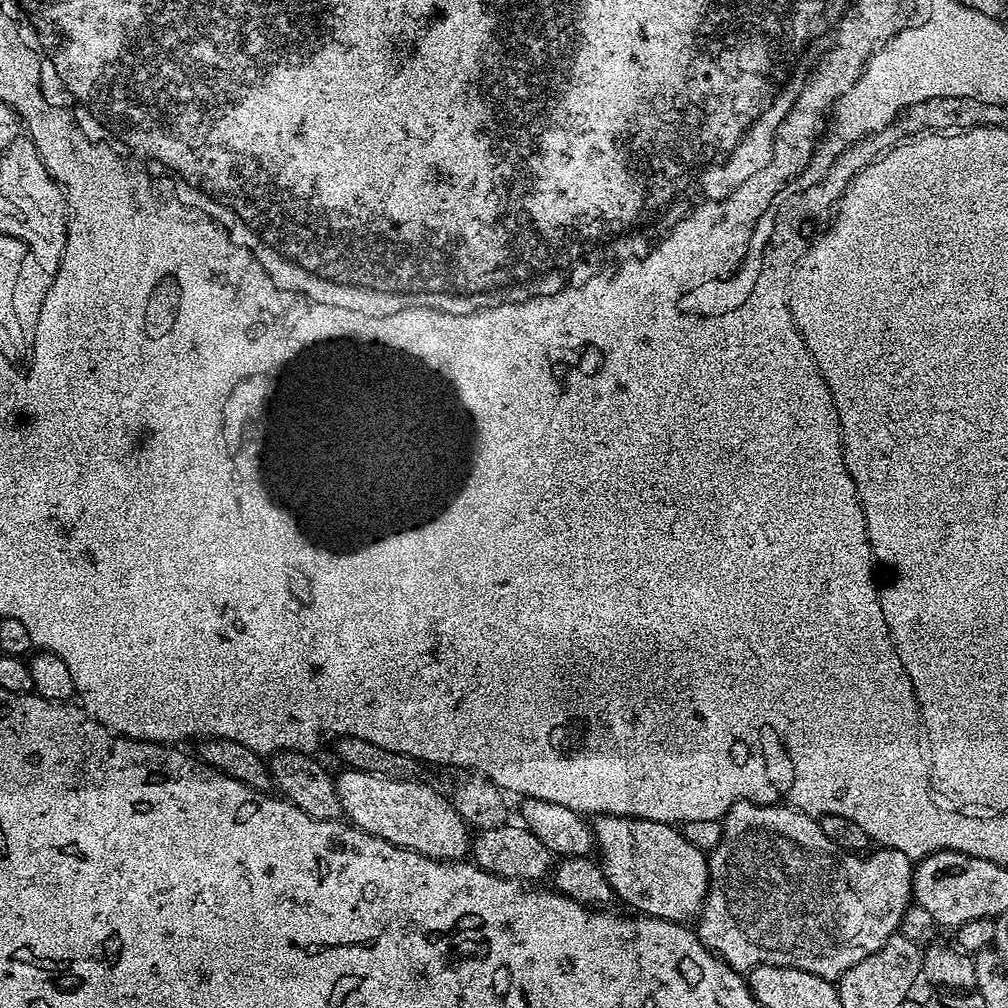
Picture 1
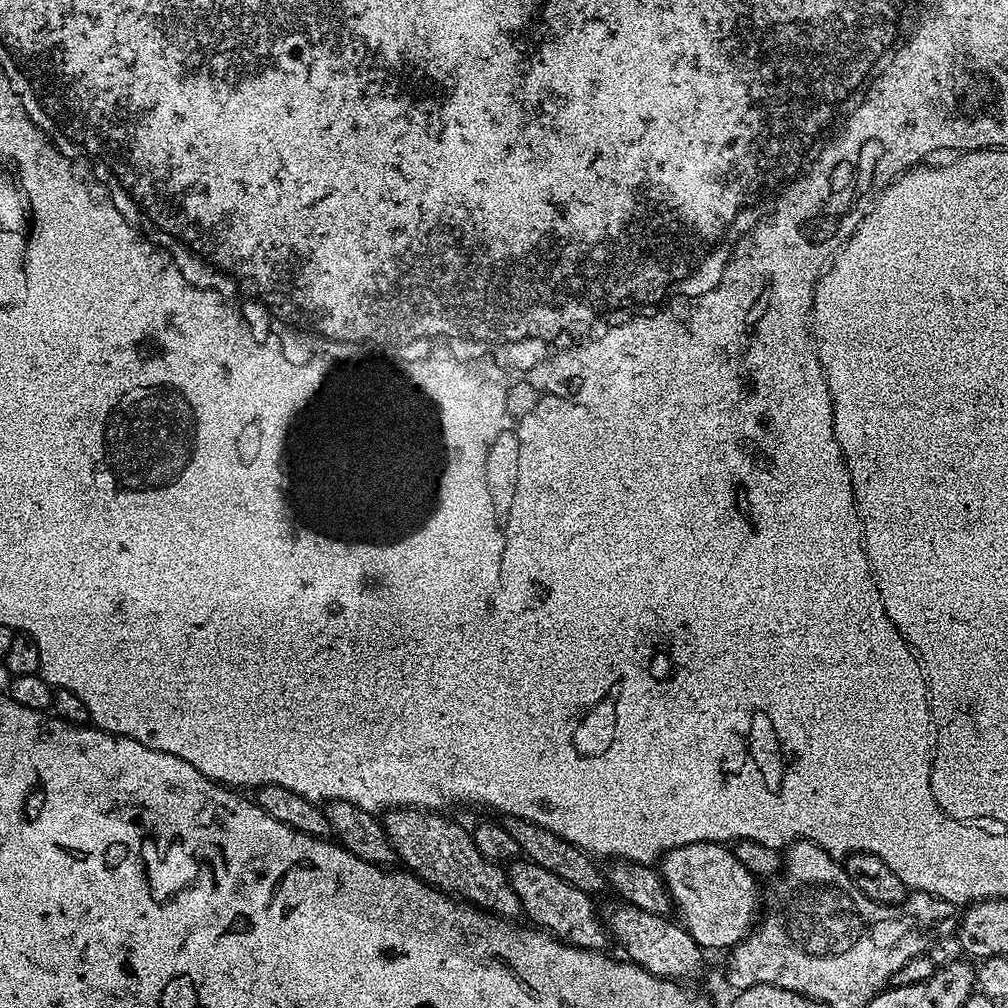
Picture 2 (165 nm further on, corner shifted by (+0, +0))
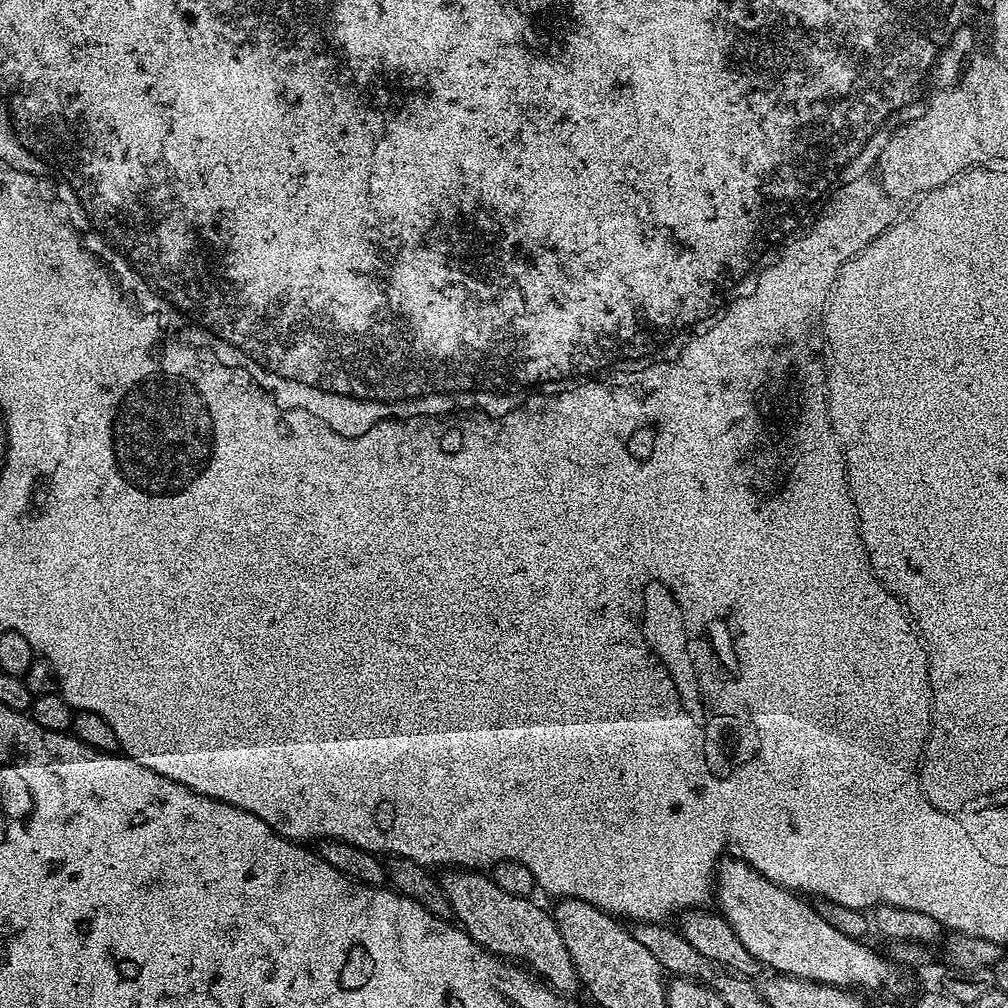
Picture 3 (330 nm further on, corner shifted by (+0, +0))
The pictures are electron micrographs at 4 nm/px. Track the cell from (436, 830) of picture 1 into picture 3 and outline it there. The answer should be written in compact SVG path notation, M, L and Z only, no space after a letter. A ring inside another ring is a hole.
M448 870L445 872L448 873L445 876L441 875L439 881L452 907L452 916L458 921L459 927L463 928L470 938L474 938L474 942L478 942L495 956L527 966L549 988L554 988L561 994L575 993L575 988L581 987L578 974L574 970L574 962L570 962L570 950L566 950L566 942L562 942L562 934L556 925L555 915L549 909L547 912L546 909L539 908L534 902L535 899L527 896L506 893L494 883L491 875L483 871Z

